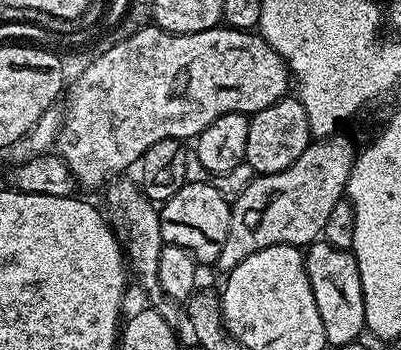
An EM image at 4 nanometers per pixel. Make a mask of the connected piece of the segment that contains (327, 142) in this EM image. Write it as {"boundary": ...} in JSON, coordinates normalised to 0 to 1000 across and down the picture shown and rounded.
{"boundary":[[[843,377],[773,403],[746,457],[683,497],[641,497],[576,577],[576,651],[536,760],[554,777],[584,771],[636,720],[678,703],[768,706],[808,671],[815,617],[863,563],[885,449],[880,406]]]}

